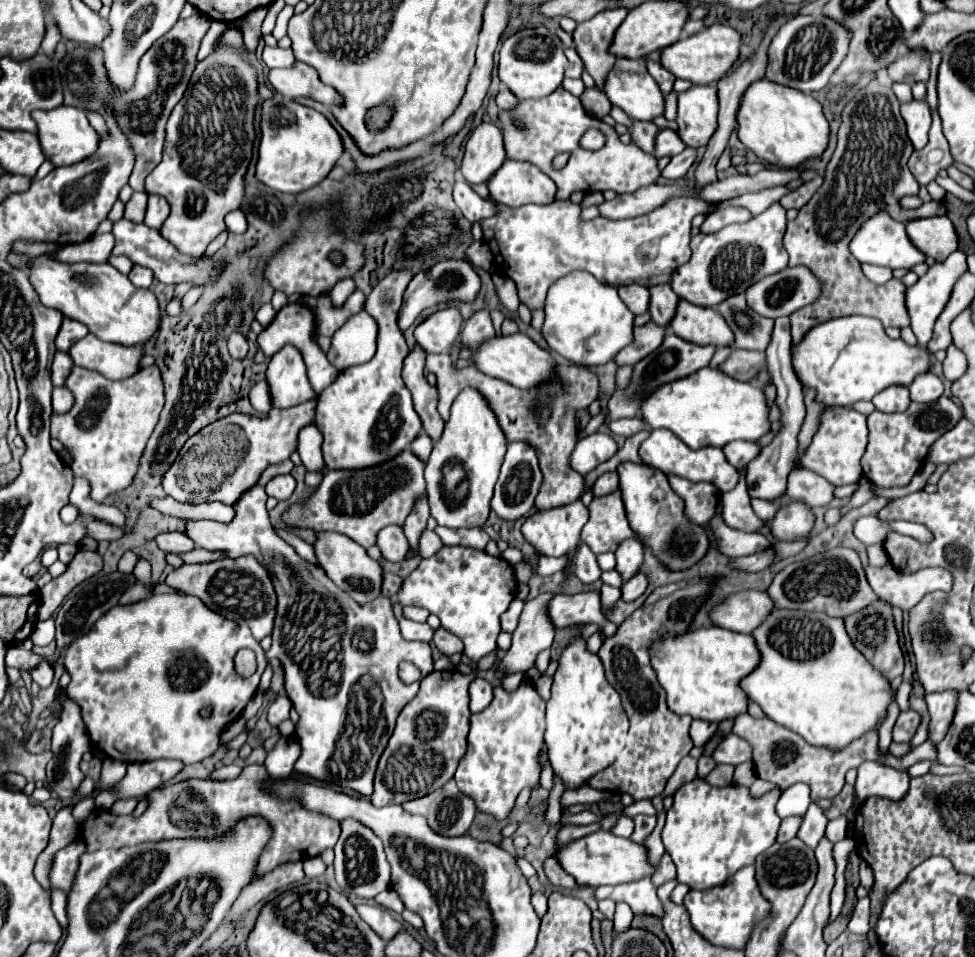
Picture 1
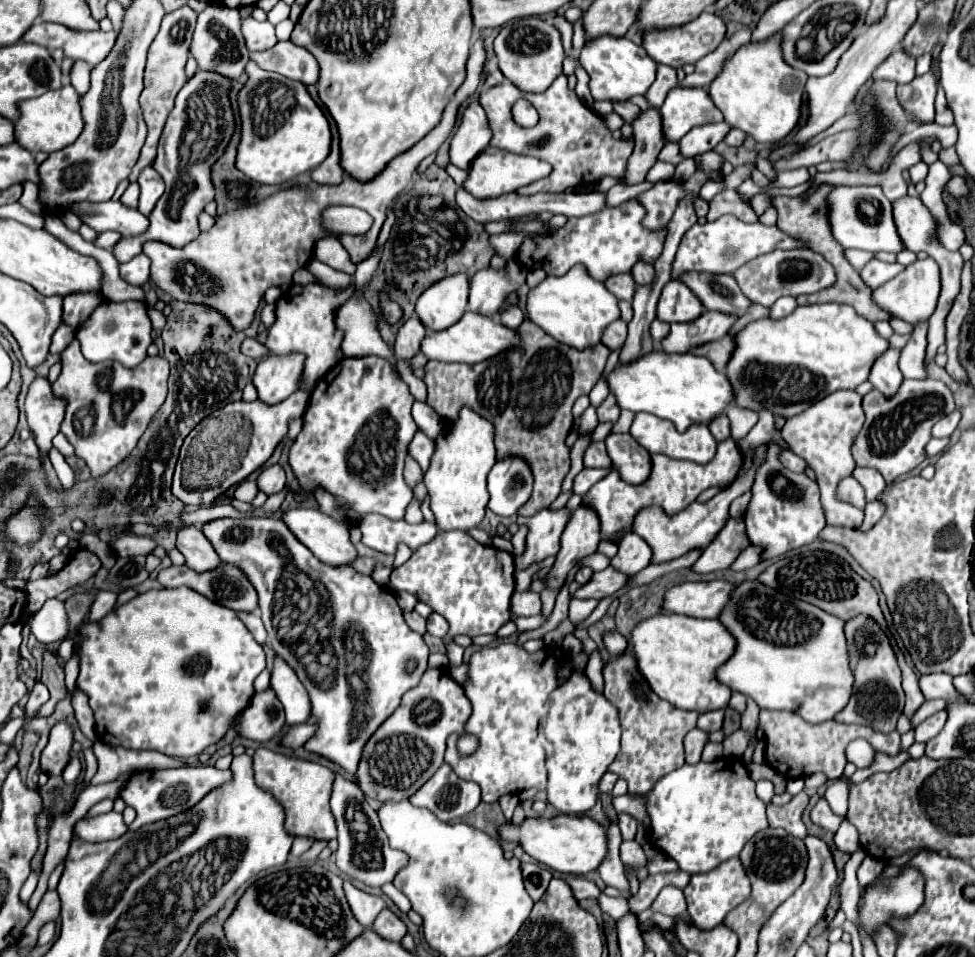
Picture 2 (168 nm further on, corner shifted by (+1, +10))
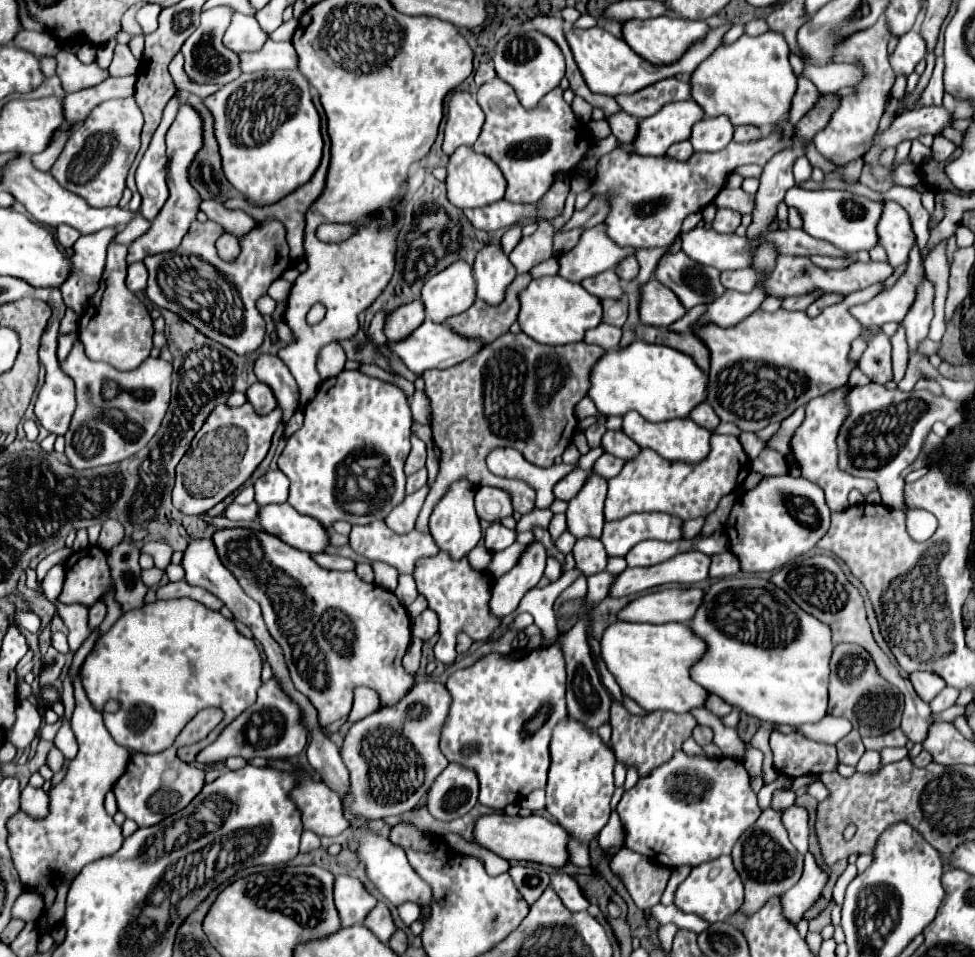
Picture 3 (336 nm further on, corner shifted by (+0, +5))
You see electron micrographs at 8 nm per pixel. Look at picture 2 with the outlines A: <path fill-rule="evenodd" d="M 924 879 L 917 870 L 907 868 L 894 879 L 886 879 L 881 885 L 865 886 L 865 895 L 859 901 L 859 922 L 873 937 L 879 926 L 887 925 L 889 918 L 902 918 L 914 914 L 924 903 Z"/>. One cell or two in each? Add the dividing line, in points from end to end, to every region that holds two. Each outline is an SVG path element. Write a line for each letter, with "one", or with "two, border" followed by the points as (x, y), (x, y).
A: one

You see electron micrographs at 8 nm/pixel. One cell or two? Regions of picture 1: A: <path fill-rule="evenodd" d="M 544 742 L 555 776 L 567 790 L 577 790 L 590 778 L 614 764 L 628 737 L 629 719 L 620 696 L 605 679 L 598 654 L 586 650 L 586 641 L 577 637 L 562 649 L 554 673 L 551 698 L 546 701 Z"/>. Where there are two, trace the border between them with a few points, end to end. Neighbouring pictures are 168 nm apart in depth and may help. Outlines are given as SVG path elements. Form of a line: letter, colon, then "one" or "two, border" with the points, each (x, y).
A: one

